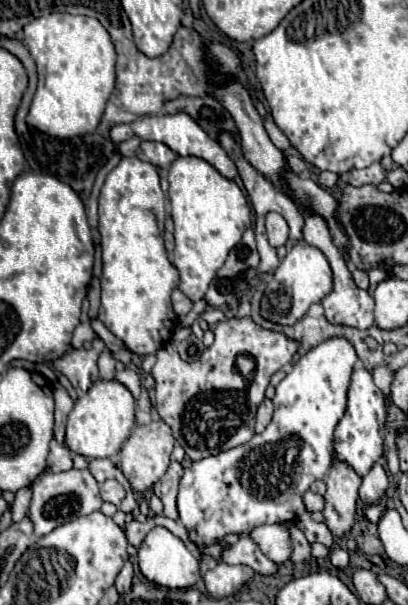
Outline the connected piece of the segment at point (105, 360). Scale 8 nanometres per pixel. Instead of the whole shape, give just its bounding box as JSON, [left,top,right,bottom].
[99,350,115,380]

